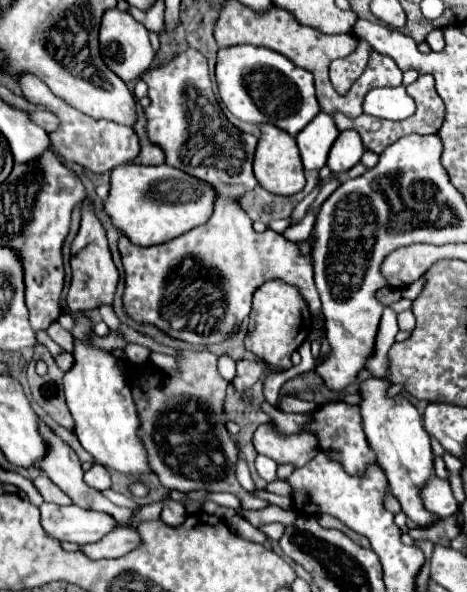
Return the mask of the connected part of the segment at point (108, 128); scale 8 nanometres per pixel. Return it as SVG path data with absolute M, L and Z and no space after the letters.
M26 74L26 76L20 76L18 78L18 84L24 92L24 98L32 104L42 104L46 106L50 112L54 112L58 118L60 118L60 128L56 132L50 134L50 140L54 142L54 148L60 156L64 156L66 160L72 160L72 162L78 162L82 164L86 170L92 170L92 172L106 172L106 170L114 170L116 166L132 160L138 152L140 152L140 144L138 144L138 136L134 134L134 130L131 127L118 124L116 122L110 122L110 120L96 120L96 118L90 118L86 114L82 114L80 110L68 106L64 100L56 98L48 86L44 86L42 80L38 80L36 76L32 74Z

